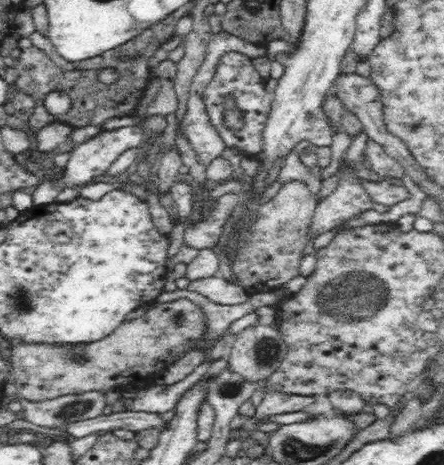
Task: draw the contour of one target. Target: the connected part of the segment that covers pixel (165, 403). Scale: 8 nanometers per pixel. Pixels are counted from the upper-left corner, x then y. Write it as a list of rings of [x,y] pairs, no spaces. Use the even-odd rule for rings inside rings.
[[[206,353],[204,361],[197,366],[194,371],[183,380],[168,386],[153,385],[147,389],[137,392],[133,404],[129,407],[131,413],[157,413],[165,415],[171,411],[178,411],[180,402],[186,397],[185,393],[191,391],[203,377],[207,375],[207,370],[213,360]]]

